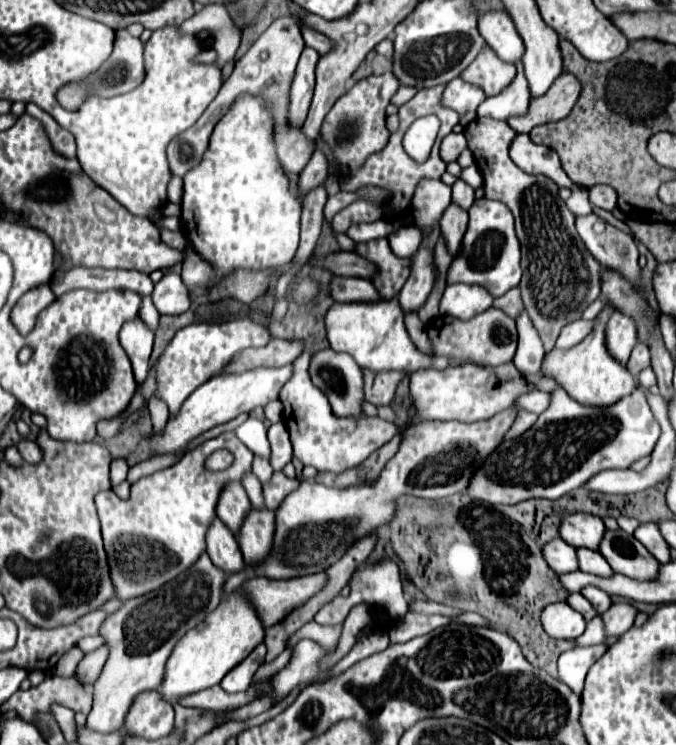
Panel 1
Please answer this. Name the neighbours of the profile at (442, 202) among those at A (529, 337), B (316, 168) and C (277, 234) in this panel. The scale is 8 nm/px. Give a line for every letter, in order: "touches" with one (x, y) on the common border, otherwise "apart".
A: apart
B: apart
C: apart

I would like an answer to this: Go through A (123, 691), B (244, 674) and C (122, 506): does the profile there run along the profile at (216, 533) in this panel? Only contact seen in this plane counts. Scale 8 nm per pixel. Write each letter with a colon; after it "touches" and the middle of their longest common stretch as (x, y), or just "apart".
A: touches (214, 563)
B: apart
C: touches (206, 532)

